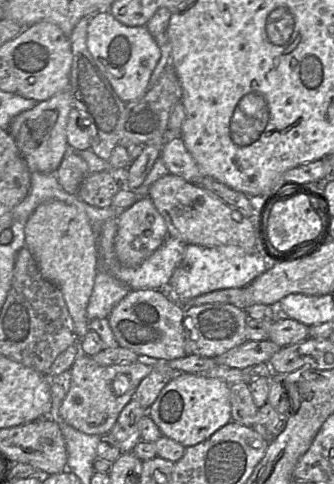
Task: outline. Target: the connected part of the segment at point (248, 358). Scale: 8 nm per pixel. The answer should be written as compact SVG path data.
M249 340L215 358L218 365L245 369L259 363L269 363L271 357L280 349L268 340Z

